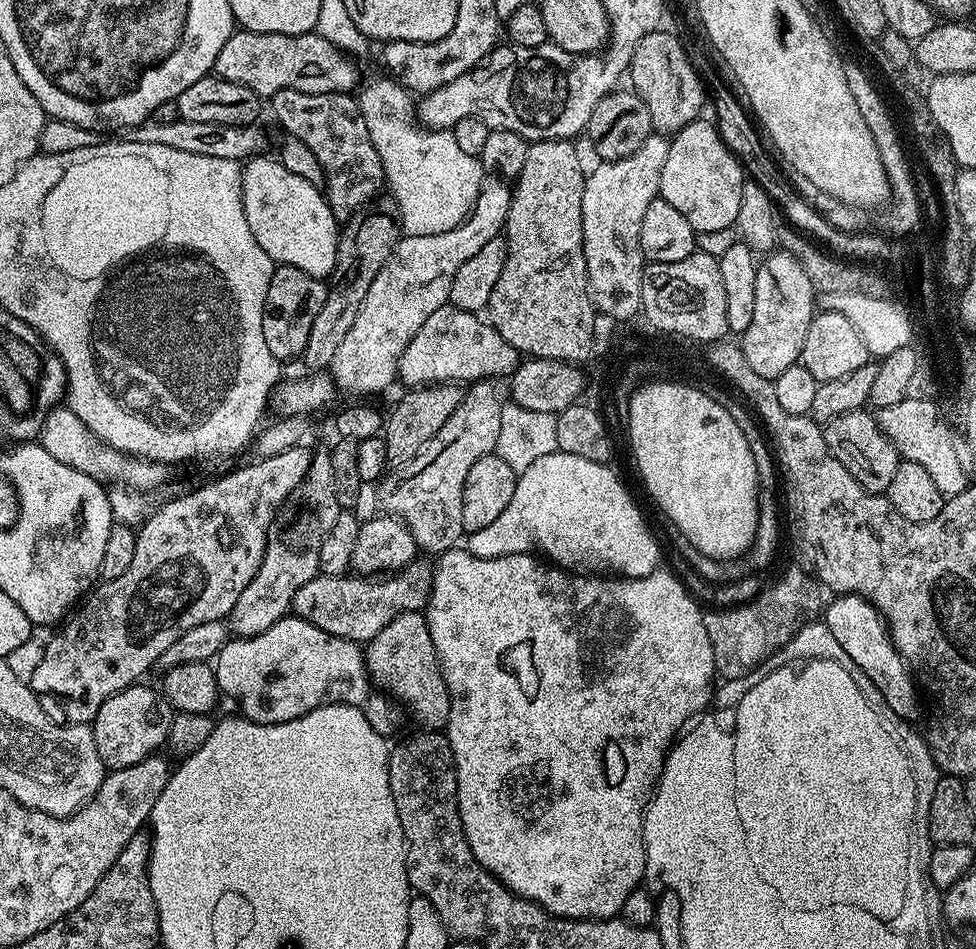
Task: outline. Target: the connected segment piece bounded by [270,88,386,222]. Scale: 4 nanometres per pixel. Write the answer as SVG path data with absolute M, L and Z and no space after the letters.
M287 88L276 92L270 104L277 122L285 128L283 131L306 142L314 158L318 158L324 171L322 188L337 221L351 221L361 211L359 208L370 203L372 195L386 184L384 163L378 158L378 150L374 150L359 99L347 92L310 95Z

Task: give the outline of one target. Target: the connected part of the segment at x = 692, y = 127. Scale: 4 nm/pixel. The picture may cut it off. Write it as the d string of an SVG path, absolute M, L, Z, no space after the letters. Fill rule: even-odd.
M697 118L680 129L671 137L666 154L666 162L660 174L659 199L670 202L674 210L678 210L690 222L697 233L704 231L726 230L732 228L738 218L738 210L742 206L742 188L746 181L746 168L736 153L728 149L720 137L720 130L711 119Z

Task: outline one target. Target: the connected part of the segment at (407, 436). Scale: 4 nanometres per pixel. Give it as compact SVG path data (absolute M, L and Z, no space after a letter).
M459 383L429 384L423 388L414 388L405 391L405 396L396 404L392 413L387 413L386 423L382 428L382 435L386 442L386 454L389 465L411 465L419 454L422 446L437 434L445 425L458 404L464 398L465 389Z

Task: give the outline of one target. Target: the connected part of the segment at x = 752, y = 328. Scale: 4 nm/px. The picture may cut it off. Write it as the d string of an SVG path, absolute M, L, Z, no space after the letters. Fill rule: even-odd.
M773 250L757 263L754 278L754 318L739 337L738 343L746 362L762 378L775 382L778 374L800 359L802 342L814 315L814 289L806 270L783 250Z

